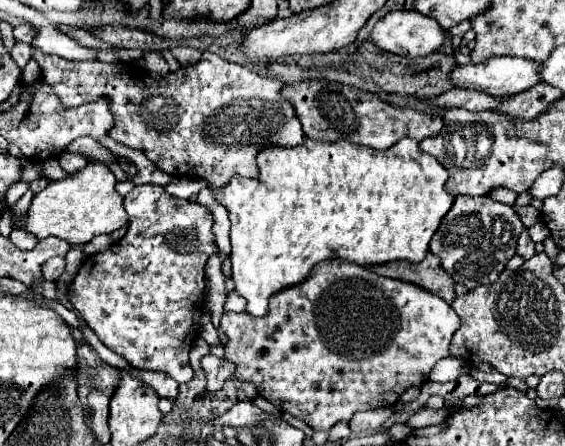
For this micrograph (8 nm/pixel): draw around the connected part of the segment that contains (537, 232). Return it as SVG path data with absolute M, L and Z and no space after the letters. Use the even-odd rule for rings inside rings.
M537 222L535 226L531 226L531 228L527 230L527 234L529 234L529 238L531 238L533 242L543 242L543 240L549 236L549 230L547 230L547 226L545 226L543 222Z

